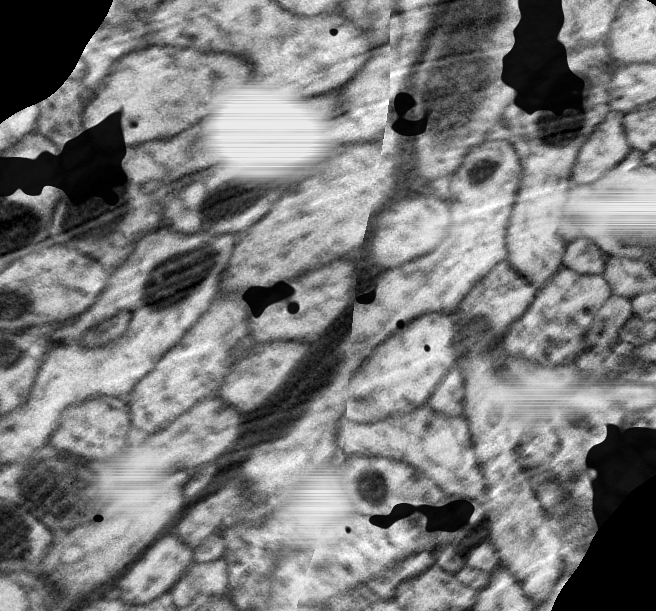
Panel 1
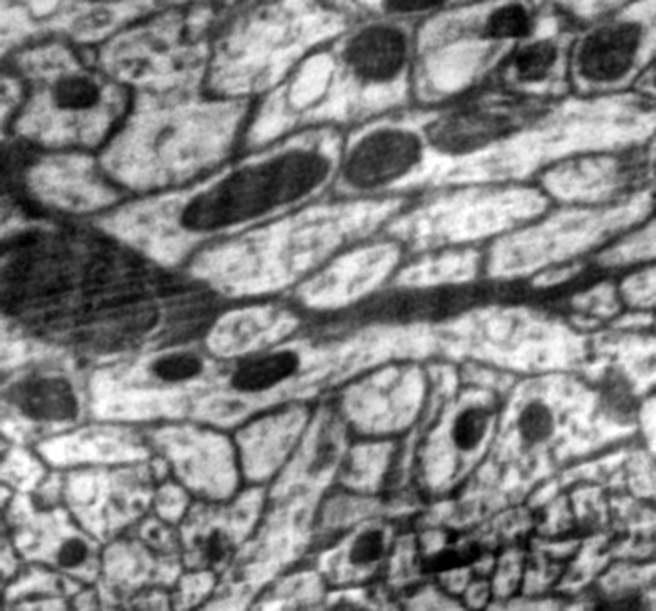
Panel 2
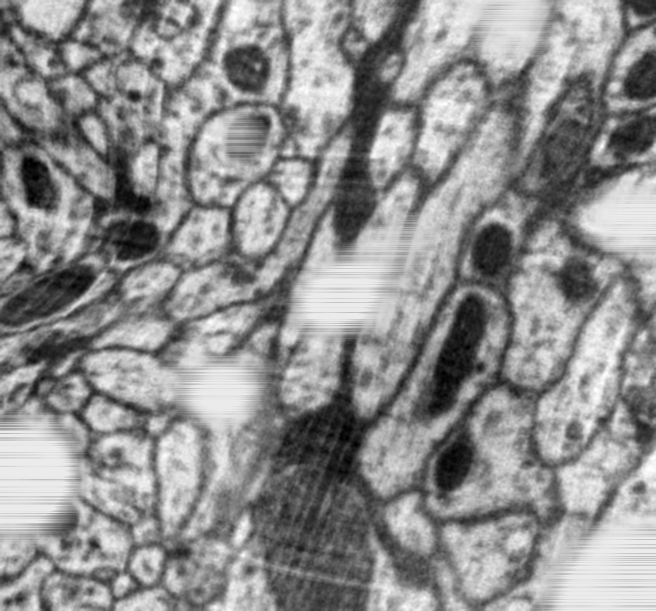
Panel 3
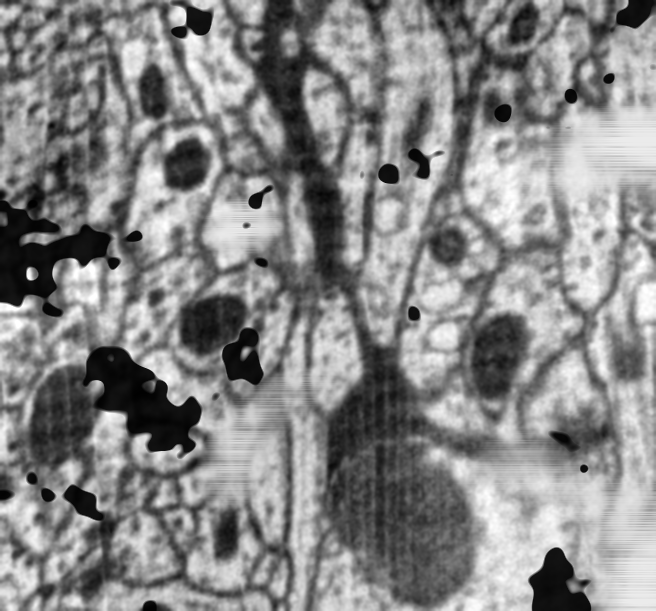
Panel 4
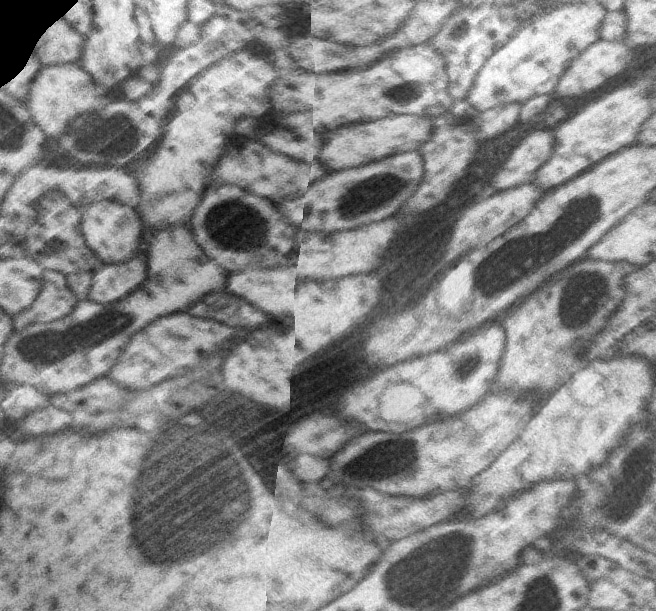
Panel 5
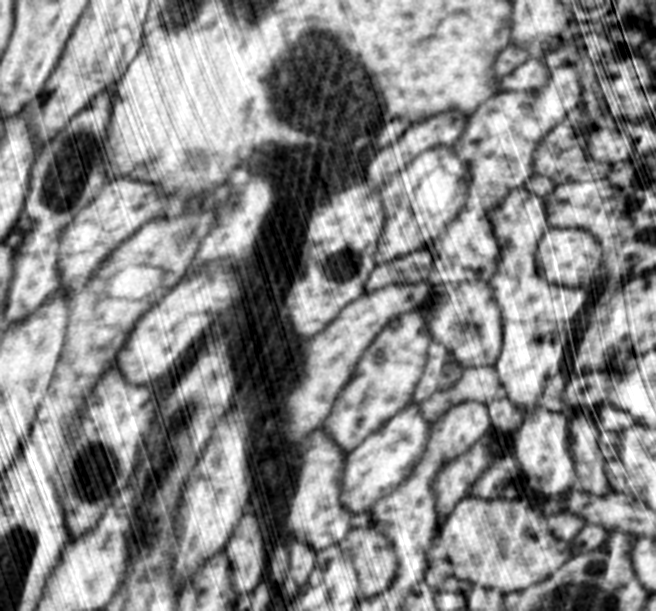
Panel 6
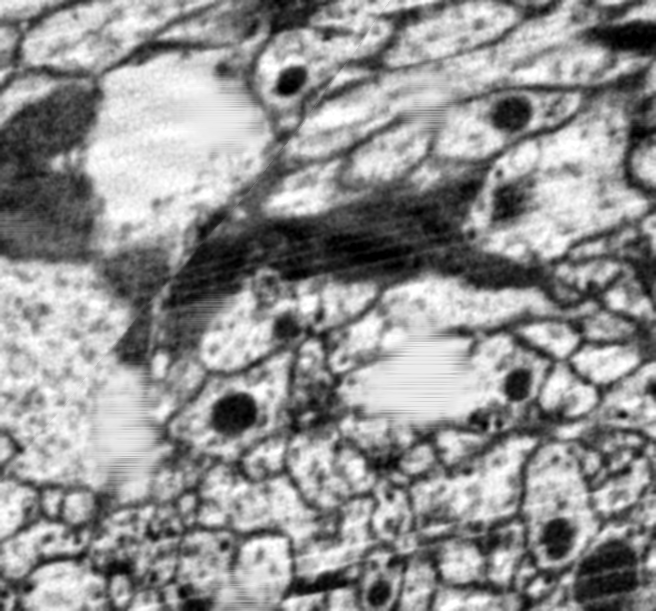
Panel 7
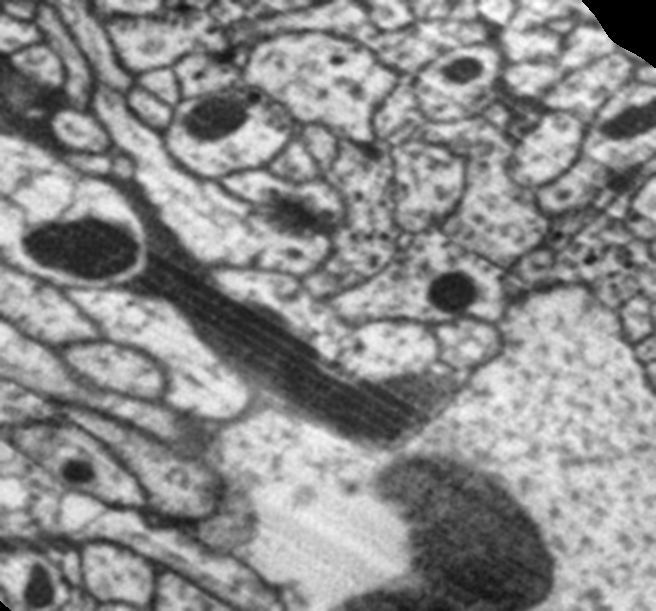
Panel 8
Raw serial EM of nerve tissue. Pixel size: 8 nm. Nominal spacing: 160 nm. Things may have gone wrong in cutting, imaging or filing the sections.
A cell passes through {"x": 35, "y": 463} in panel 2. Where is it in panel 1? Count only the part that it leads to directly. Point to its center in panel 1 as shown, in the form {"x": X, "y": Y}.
{"x": 655, "y": 123}

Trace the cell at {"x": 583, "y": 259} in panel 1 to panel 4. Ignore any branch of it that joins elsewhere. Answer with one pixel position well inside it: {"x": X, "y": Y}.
{"x": 199, "y": 483}

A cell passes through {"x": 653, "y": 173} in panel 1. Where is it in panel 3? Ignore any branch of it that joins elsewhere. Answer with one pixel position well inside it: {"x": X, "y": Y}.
{"x": 118, "y": 485}

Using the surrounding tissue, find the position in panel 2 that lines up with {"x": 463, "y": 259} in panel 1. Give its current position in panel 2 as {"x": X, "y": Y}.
{"x": 242, "y": 395}

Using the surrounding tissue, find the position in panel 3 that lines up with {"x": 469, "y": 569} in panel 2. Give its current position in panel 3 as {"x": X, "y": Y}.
{"x": 111, "y": 113}

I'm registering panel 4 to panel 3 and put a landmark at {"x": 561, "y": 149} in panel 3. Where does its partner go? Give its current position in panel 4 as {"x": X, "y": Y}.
{"x": 468, "y": 72}

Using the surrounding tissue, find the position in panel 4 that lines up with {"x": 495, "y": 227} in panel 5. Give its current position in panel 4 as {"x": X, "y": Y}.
{"x": 370, "y": 144}

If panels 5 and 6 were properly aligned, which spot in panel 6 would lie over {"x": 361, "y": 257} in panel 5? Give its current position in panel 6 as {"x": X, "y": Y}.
{"x": 337, "y": 329}

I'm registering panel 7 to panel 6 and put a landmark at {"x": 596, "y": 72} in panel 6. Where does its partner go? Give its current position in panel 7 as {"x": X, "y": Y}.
{"x": 49, "y": 563}

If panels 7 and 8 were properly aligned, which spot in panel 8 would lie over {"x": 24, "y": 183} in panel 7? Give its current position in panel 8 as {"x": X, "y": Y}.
{"x": 479, "y": 601}

